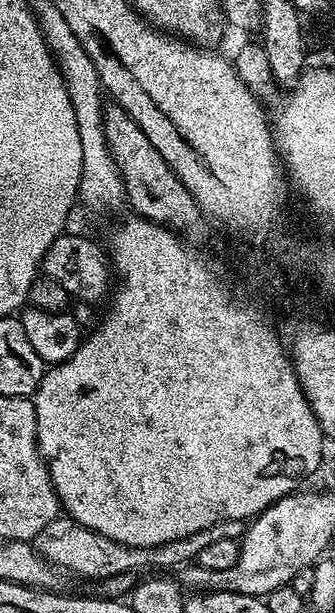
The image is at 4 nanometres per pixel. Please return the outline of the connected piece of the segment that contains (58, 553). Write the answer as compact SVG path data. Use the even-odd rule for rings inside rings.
M60 515L51 521L32 540L32 546L38 555L65 572L78 573L84 577L96 577L97 580L108 576L120 576L137 571L142 567L175 567L179 568L193 562L200 551L213 542L222 540L241 540L246 533L247 522L240 518L221 519L216 524L192 533L186 538L165 542L164 545L150 547L128 547L123 543L112 541L94 530L80 525L70 516Z

